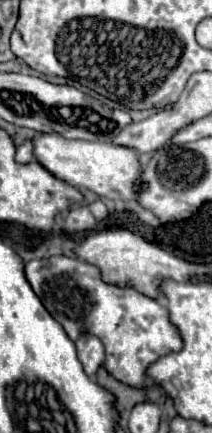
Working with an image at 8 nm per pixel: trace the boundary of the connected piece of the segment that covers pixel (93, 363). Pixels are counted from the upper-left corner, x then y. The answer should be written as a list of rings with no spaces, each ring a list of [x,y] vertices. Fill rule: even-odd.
[[[82,333],[80,339],[76,341],[76,349],[78,349],[78,359],[80,359],[86,375],[94,377],[96,371],[104,363],[104,345],[100,343],[98,337],[94,337],[90,333]]]

